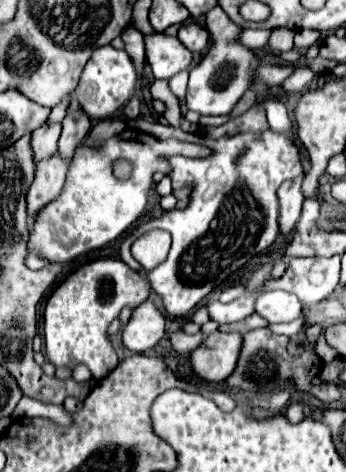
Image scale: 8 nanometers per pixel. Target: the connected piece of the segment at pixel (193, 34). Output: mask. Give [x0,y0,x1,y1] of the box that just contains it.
[178,22,208,52]

